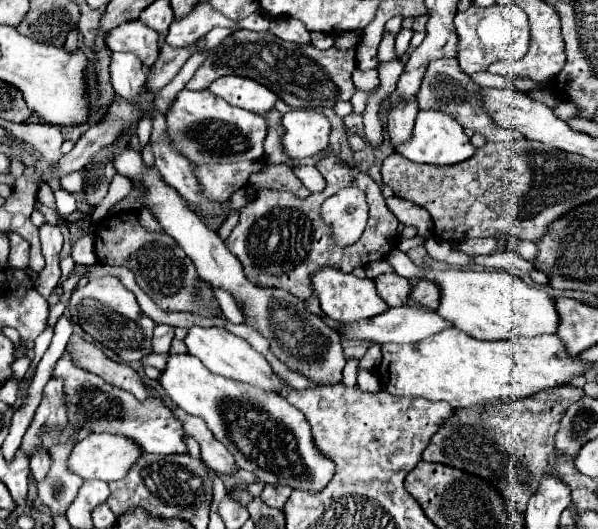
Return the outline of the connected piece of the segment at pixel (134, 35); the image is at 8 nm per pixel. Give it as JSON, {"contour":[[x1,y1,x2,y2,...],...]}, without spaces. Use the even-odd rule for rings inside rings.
{"contour":[[128,21,110,31,108,45,112,51,128,51,138,55,142,65,150,69,158,59,158,33,142,21]]}

